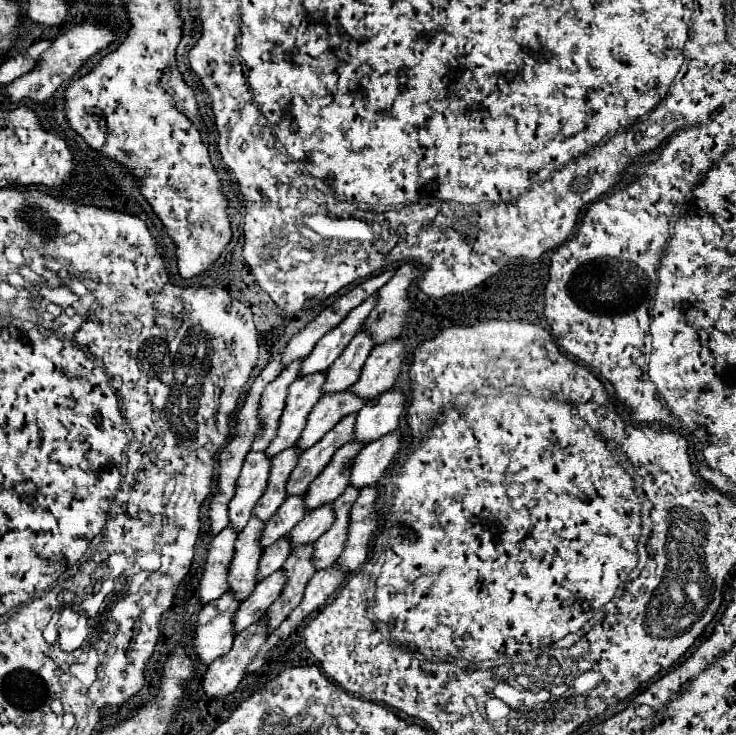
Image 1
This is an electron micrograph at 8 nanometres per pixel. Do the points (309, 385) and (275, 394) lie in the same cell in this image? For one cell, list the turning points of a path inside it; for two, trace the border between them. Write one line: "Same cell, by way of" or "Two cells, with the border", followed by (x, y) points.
Two cells, with the border (264, 451), (268, 444), (277, 436), (278, 424), (286, 405), (288, 388), (299, 377)

